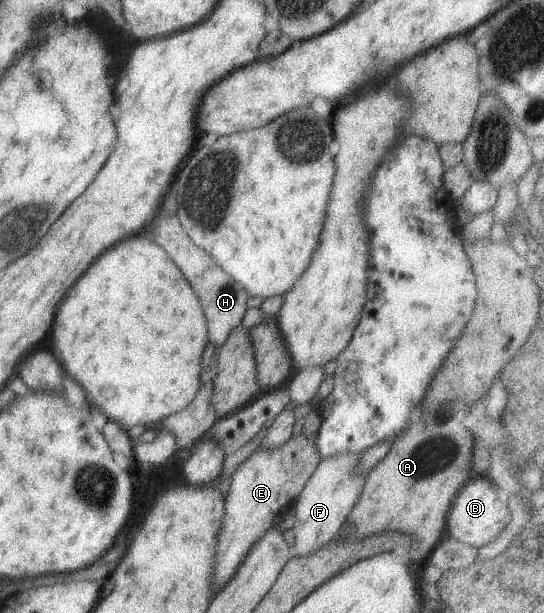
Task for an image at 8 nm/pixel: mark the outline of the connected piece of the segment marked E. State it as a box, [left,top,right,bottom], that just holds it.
[213,432,320,593]

